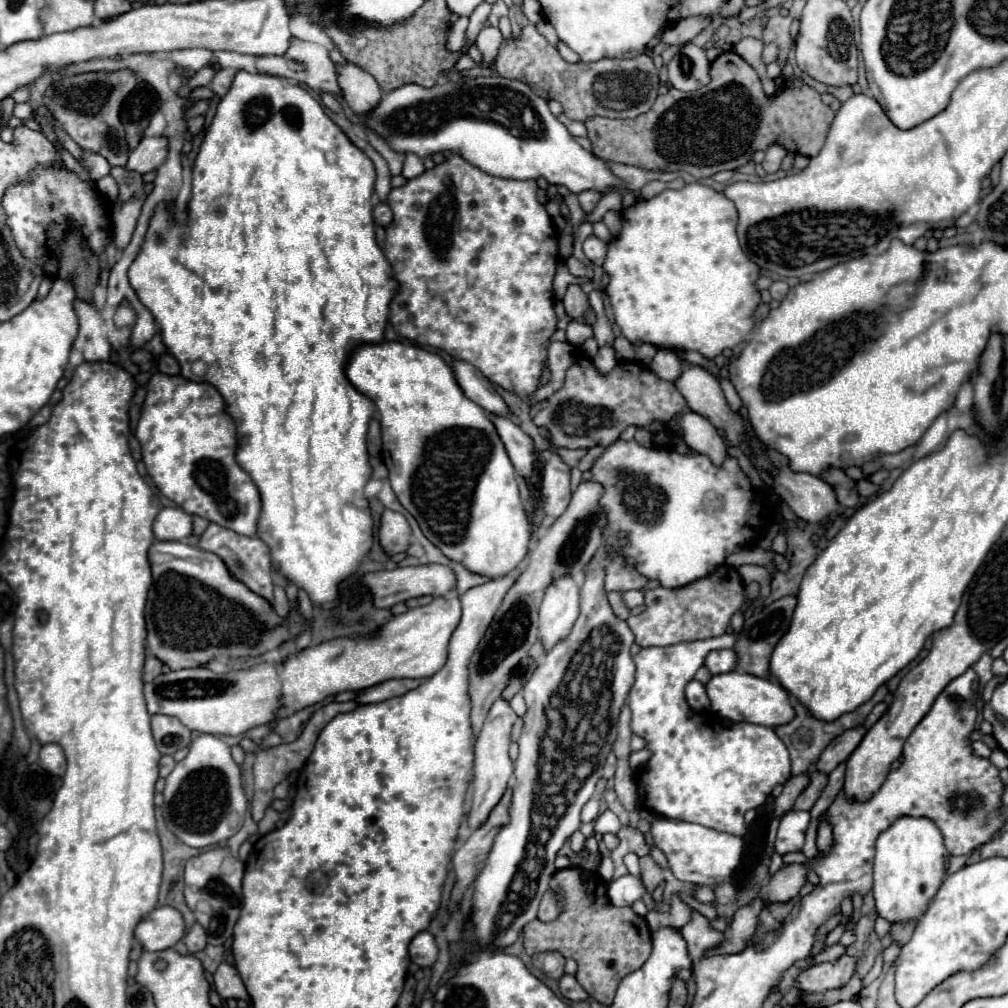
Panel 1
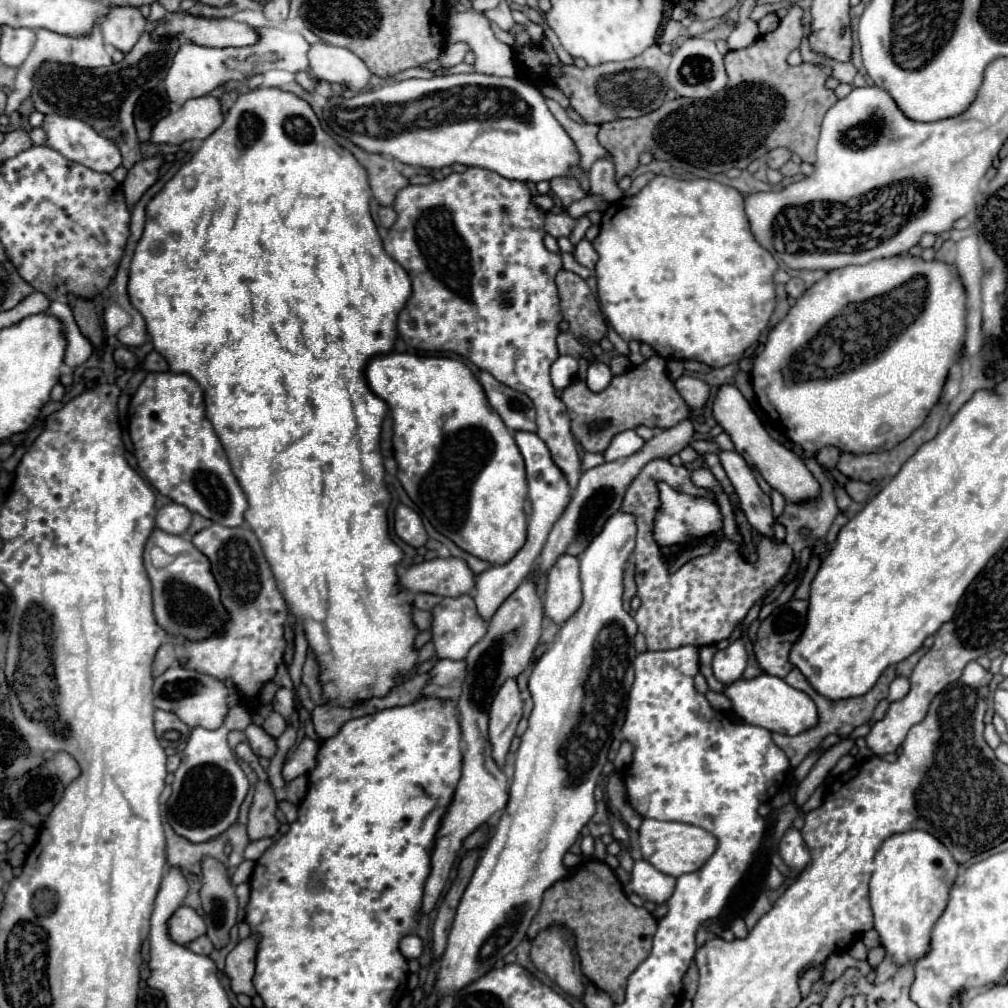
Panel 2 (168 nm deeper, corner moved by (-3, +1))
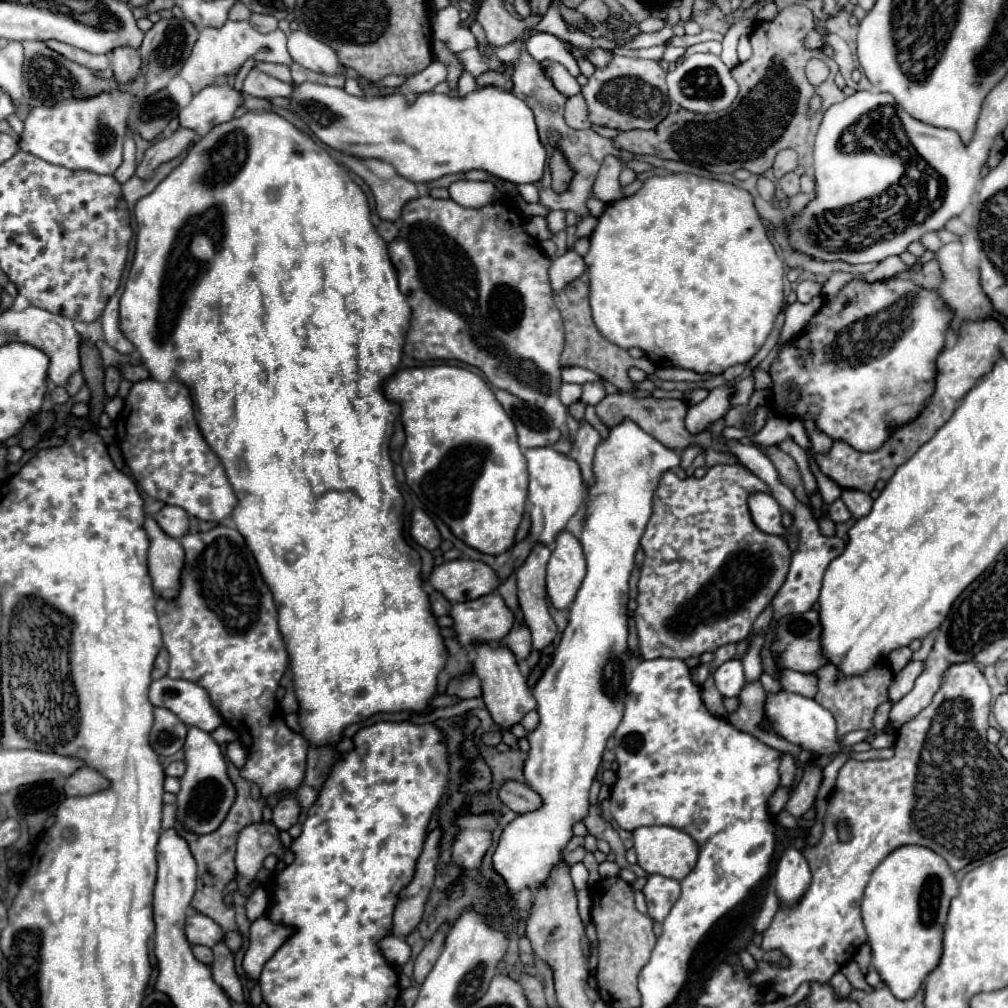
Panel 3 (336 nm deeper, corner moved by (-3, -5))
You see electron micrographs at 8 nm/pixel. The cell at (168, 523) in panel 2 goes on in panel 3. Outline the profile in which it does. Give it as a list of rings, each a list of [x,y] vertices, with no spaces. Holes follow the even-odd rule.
[[[162,506],[154,518],[160,528],[172,538],[182,538],[188,532],[188,514],[180,506]]]

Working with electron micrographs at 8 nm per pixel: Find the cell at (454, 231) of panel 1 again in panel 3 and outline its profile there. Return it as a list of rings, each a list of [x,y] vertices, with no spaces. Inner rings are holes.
[[[422,196],[404,206],[400,234],[388,244],[388,252],[398,272],[400,292],[412,308],[412,328],[406,336],[404,354],[416,360],[460,360],[480,368],[494,388],[512,392],[520,400],[548,412],[564,434],[554,448],[570,452],[566,406],[558,398],[564,326],[548,284],[550,260],[538,242],[524,232],[522,218],[504,204],[488,204],[474,210],[454,200]]]

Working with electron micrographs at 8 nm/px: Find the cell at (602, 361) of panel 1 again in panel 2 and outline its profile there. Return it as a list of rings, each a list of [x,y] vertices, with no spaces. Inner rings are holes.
[[[592,362],[590,368],[588,368],[588,376],[586,376],[586,382],[588,382],[588,388],[594,390],[594,392],[600,392],[604,390],[612,380],[612,372],[610,372],[610,366],[604,364],[604,362]]]

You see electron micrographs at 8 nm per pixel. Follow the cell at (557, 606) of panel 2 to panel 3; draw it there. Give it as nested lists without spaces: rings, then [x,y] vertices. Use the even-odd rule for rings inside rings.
[[[562,530],[554,540],[546,574],[548,596],[558,610],[564,610],[572,604],[580,588],[580,580],[584,580],[584,572],[586,560],[580,540],[572,532]]]

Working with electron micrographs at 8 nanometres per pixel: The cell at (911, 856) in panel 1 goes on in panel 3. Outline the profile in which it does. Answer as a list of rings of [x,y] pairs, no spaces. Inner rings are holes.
[[[902,846],[872,872],[862,898],[862,920],[872,948],[872,968],[898,1000],[910,1000],[942,956],[944,922],[958,882],[942,856],[924,846]]]

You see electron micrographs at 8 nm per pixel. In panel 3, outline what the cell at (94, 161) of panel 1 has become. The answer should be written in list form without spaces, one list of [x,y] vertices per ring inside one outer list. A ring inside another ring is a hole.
[[[100,92],[90,98],[64,98],[52,106],[36,106],[24,120],[24,132],[18,146],[50,164],[68,170],[90,170],[96,174],[114,174],[122,164],[122,140],[126,122],[136,108],[138,96],[130,92]]]

